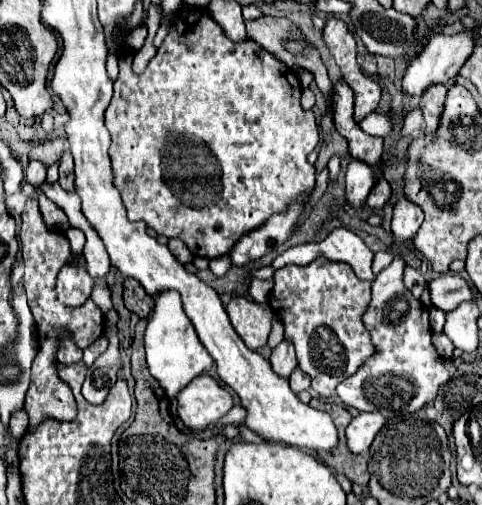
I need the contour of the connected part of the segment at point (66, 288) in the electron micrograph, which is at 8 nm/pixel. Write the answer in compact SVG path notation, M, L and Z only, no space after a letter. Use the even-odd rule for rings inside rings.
M68 262L64 264L64 268L60 268L56 280L56 296L64 306L68 308L82 306L90 298L92 290L94 290L94 280L76 262Z

